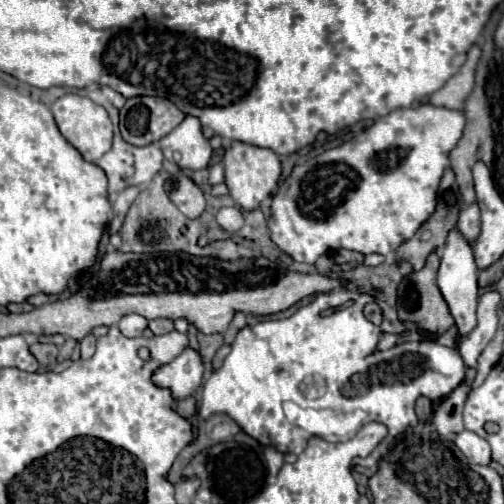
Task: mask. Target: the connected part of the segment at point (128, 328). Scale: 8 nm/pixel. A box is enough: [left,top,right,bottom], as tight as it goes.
[119,314,147,338]

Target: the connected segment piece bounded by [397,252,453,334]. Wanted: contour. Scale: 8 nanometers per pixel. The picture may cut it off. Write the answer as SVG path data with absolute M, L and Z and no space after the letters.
M433 252L421 270L413 270L409 276L405 276L401 280L399 298L397 298L397 312L403 322L415 322L423 330L429 330L433 334L443 334L453 326L453 316L451 316L447 302L443 300L443 296L437 288L437 282L435 282L437 262L439 262L439 256Z

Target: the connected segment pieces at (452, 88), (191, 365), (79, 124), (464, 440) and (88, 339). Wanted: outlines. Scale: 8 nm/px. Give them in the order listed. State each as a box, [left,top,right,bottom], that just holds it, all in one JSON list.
[[429,46,481,110],[151,348,203,400],[51,94,113,162],[453,430,491,466],[81,334,97,360]]

